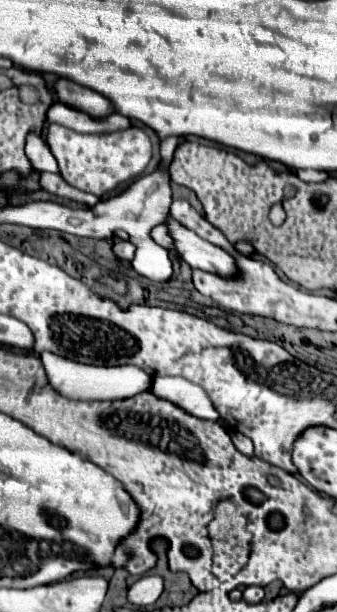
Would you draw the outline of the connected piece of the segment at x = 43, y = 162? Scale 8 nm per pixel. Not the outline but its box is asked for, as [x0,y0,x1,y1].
[26,134,58,172]

